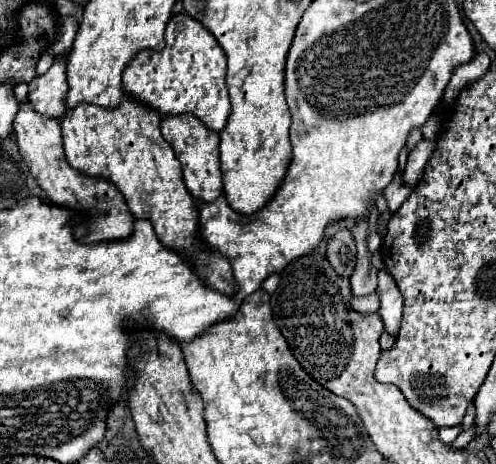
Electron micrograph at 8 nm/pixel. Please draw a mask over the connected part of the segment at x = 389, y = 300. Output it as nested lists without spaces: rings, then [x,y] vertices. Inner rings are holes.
[[[385,269],[379,271],[379,287],[377,287],[377,291],[381,295],[379,315],[383,319],[384,329],[391,337],[395,337],[399,333],[399,321],[401,321],[401,311],[403,311],[403,297],[401,297],[393,277]]]

